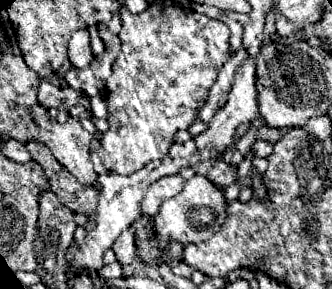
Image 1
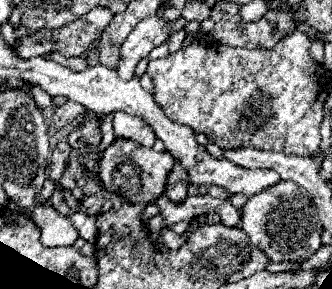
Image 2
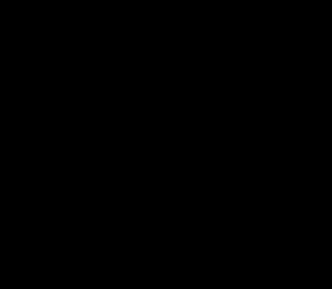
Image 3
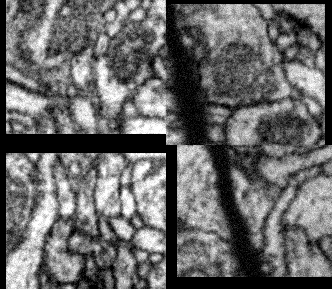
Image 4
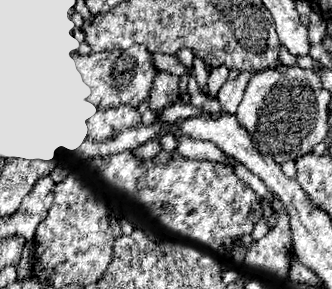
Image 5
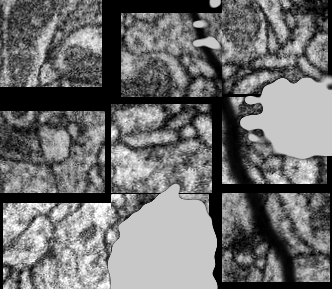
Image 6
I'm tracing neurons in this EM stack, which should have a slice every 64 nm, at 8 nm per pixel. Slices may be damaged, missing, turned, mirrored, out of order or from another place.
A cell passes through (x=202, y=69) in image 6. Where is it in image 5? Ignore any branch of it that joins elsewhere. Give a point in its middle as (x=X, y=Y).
(x=165, y=64)

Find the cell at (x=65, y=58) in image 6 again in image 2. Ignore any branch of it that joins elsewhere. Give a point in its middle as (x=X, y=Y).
(x=132, y=171)

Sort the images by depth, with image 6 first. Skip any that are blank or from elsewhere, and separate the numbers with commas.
6, 5, 1, 2, 4

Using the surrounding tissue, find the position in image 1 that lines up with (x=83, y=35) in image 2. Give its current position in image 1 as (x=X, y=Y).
(x=53, y=216)

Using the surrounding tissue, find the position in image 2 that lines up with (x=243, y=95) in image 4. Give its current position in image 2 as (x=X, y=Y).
(x=242, y=242)

